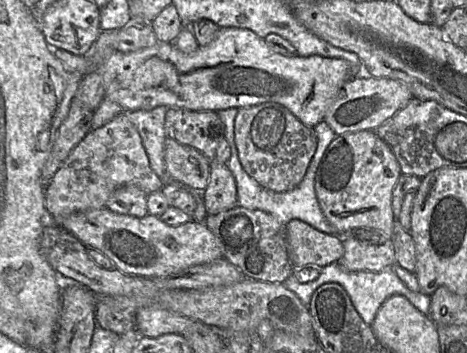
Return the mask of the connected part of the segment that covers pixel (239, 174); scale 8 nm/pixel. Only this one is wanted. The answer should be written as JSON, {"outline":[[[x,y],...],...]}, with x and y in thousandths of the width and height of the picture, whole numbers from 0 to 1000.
{"outline":[[[505,303],[488,306],[482,312],[465,314],[471,337],[482,354],[482,394],[493,411],[495,442],[484,459],[484,470],[493,479],[501,499],[507,530],[507,584],[516,584],[535,595],[559,595],[582,612],[587,612],[600,635],[610,640],[627,620],[645,623],[681,654],[694,657],[707,666],[726,666],[719,649],[704,635],[683,584],[677,547],[675,547],[675,496],[683,462],[707,405],[719,388],[717,374],[704,360],[704,354],[692,343],[683,346],[670,360],[679,388],[679,419],[675,436],[660,470],[657,487],[649,510],[630,535],[617,544],[591,547],[559,530],[552,516],[535,501],[520,479],[512,445],[507,416],[501,399],[501,343],[512,309]]]}

